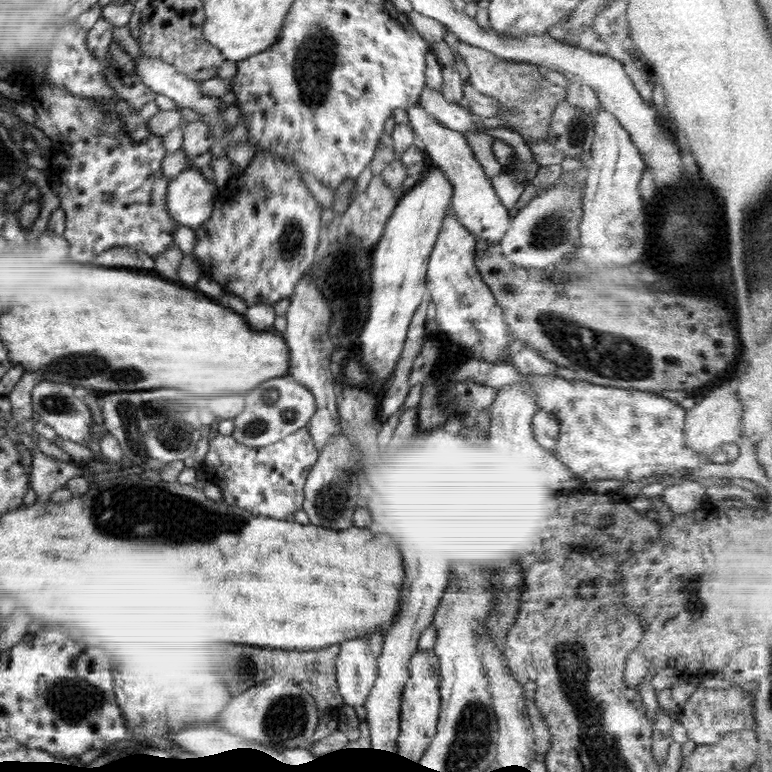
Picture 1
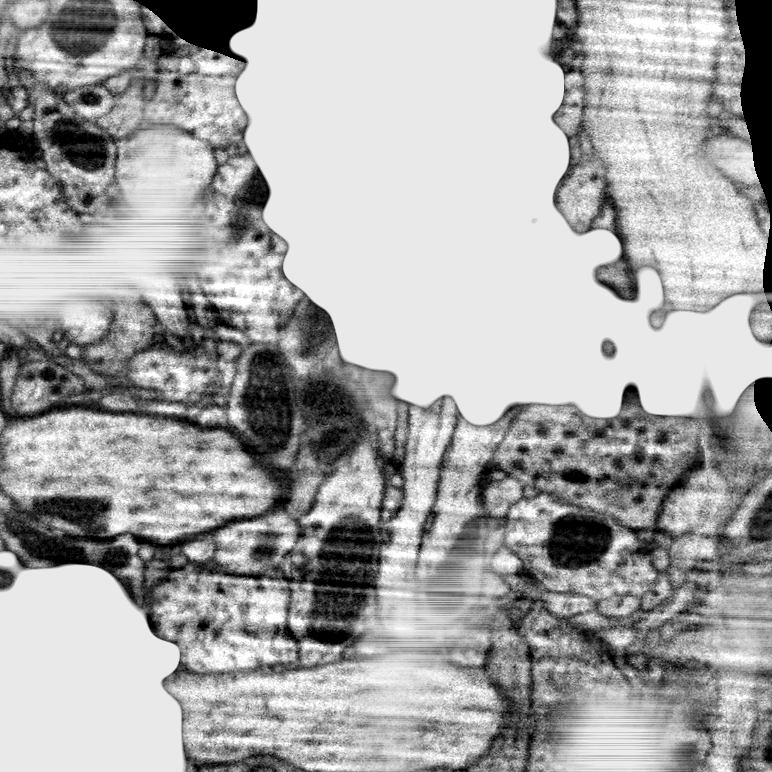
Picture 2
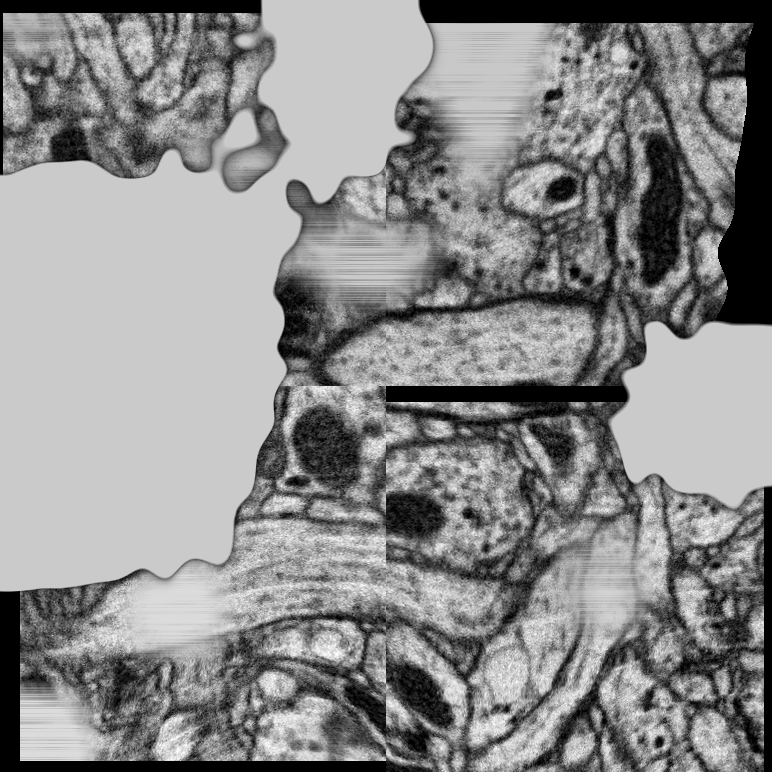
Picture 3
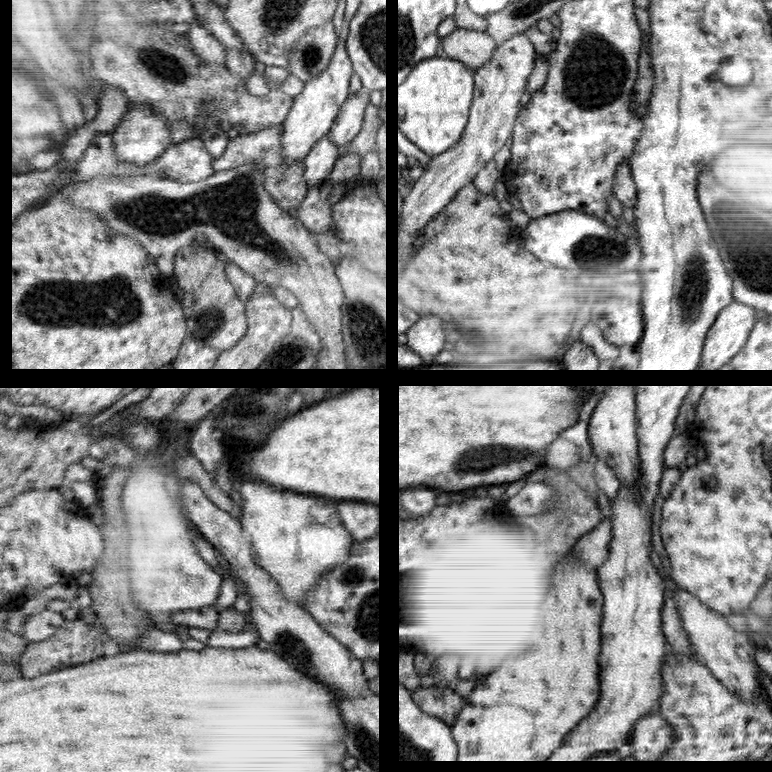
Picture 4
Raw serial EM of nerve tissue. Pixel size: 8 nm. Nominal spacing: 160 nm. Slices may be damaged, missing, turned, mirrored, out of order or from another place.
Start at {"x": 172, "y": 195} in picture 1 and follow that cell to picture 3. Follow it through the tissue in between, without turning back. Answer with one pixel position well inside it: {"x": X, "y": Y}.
{"x": 543, "y": 188}

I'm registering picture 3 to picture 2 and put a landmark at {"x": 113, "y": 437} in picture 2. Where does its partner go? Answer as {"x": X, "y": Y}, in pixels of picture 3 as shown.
{"x": 501, "y": 324}

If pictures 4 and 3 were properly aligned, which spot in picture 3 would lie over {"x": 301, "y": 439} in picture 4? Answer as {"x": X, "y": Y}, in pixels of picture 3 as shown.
{"x": 334, "y": 347}

